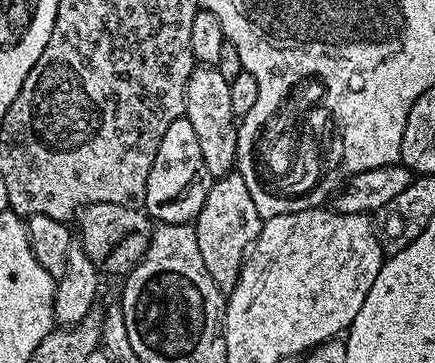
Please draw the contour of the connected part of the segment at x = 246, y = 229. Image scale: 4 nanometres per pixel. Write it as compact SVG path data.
M231 172L211 181L208 198L204 200L204 208L200 208L193 227L200 244L200 256L204 256L204 268L208 268L208 276L212 276L219 292L228 292L236 284L242 263L262 231L263 221L260 212L256 212L248 184L244 184L244 176Z

